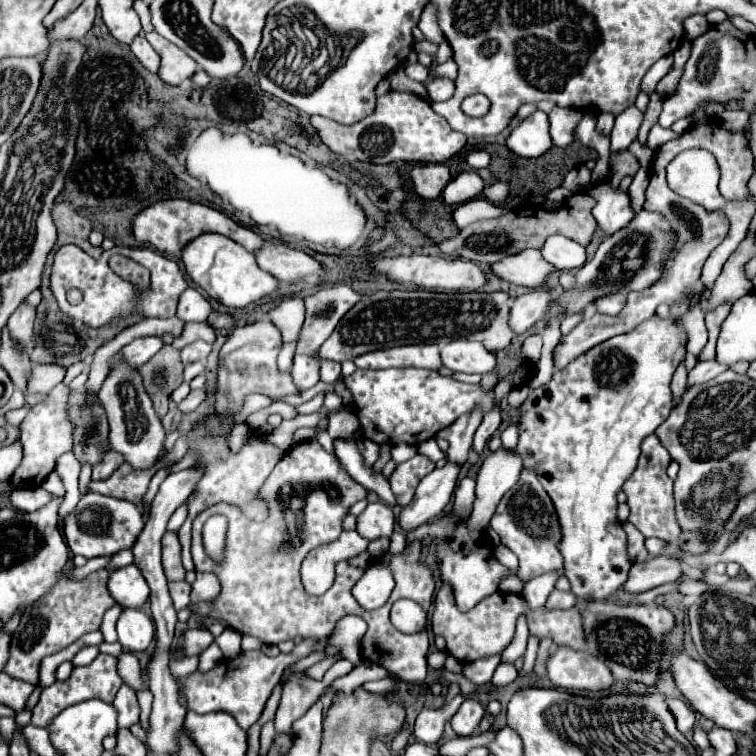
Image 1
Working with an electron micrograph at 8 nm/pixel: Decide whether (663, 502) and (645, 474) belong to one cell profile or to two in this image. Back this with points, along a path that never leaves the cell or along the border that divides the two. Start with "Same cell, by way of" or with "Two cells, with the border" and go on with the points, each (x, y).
Same cell, by way of (657, 488)

